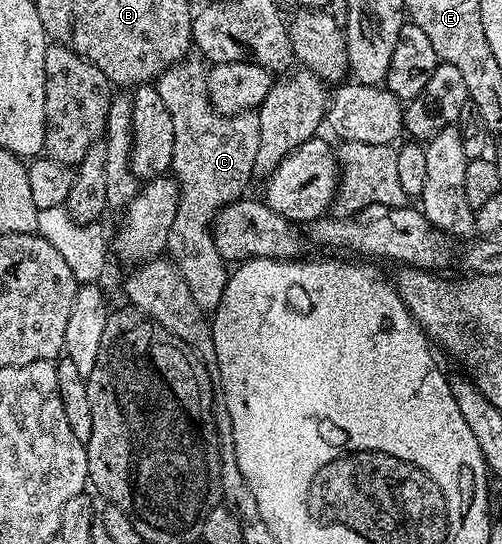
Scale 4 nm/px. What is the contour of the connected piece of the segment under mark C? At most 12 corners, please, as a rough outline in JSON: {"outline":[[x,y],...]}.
{"outline":[[206,66],[155,82],[177,210],[165,247],[201,310],[230,275],[213,217],[255,177],[259,119],[217,112]]}

